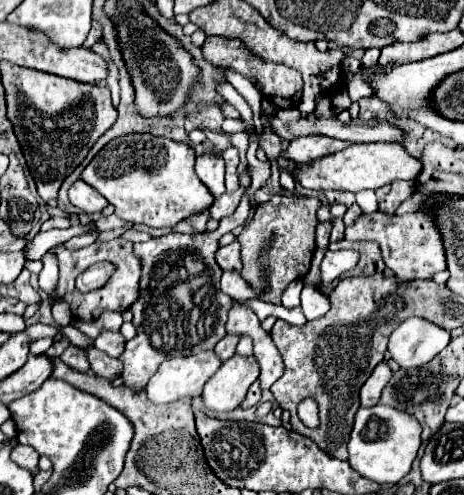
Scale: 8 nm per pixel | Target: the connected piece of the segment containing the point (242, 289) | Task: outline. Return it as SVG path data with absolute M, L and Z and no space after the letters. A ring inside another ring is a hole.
M223 272L221 290L235 300L257 298L257 296L253 296L253 290L249 290L249 284L245 284L245 280L237 272Z

